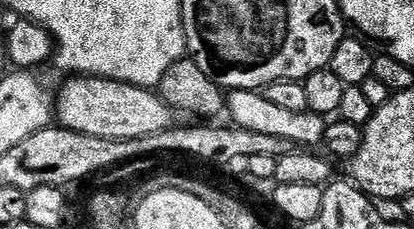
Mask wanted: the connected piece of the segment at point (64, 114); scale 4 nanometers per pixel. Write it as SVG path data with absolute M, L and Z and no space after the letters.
M72 76L64 80L55 101L55 113L60 126L107 140L133 140L163 132L173 125L173 110L158 92L142 85L110 81L107 77Z

